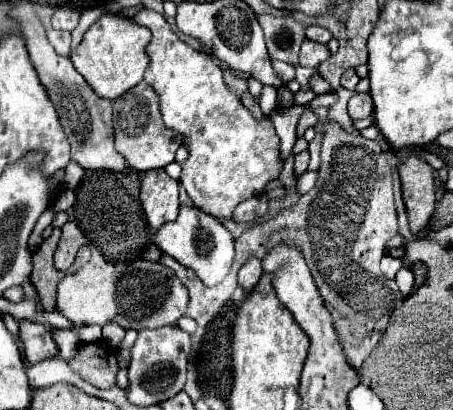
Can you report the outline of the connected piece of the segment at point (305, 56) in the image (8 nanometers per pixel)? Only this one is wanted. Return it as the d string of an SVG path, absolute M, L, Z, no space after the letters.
M306 39L302 43L302 49L300 49L300 65L302 67L316 67L322 61L326 61L326 57L330 57L330 51L324 43L316 43L310 39Z

